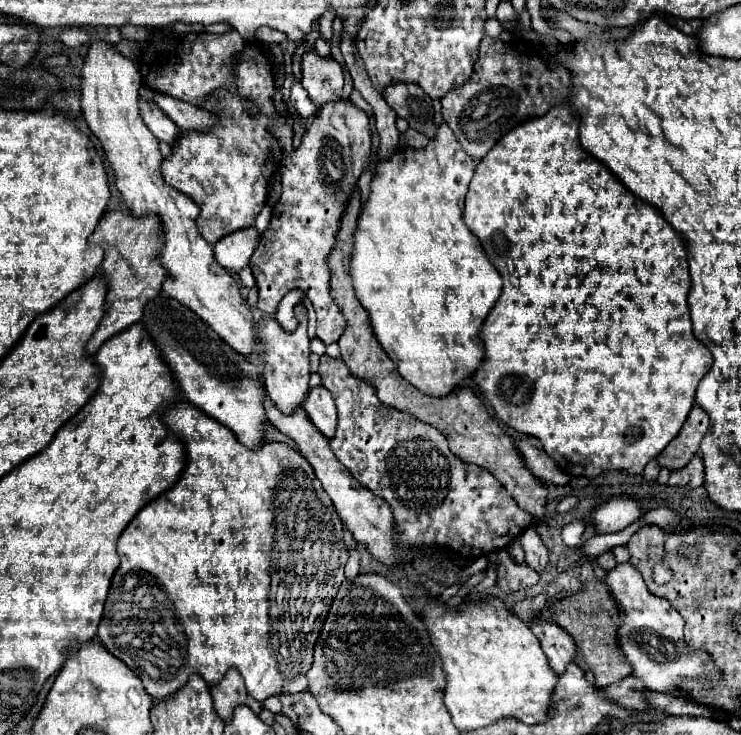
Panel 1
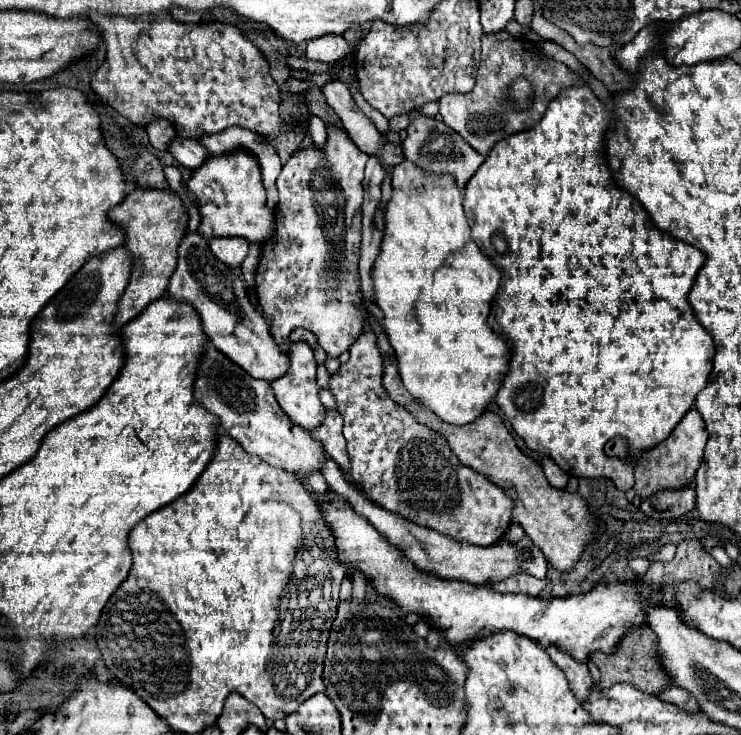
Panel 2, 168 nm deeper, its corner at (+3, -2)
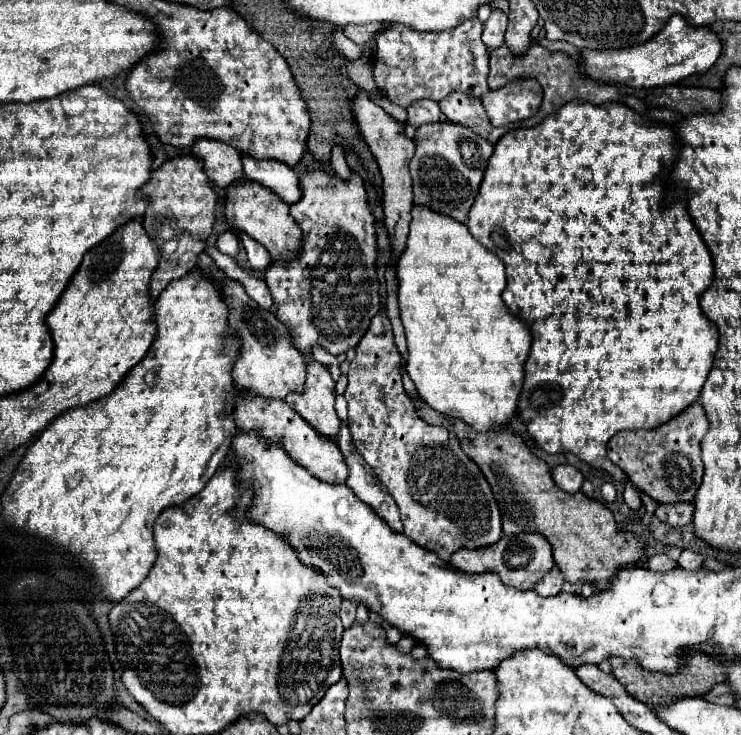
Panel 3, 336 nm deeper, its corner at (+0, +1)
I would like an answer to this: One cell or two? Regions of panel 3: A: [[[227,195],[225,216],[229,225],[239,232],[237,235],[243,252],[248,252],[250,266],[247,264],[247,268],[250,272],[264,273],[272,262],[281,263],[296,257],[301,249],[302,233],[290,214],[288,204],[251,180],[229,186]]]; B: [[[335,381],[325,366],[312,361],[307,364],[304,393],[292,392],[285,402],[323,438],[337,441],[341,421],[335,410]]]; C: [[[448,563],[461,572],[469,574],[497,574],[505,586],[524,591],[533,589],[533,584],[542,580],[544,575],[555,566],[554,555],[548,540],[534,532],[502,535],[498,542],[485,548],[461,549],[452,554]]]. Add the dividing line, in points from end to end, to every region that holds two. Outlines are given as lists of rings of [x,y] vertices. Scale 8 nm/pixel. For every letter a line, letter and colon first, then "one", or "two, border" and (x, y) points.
A: two, border (238, 231), (245, 231), (261, 243), (269, 253), (272, 261)
B: one
C: one

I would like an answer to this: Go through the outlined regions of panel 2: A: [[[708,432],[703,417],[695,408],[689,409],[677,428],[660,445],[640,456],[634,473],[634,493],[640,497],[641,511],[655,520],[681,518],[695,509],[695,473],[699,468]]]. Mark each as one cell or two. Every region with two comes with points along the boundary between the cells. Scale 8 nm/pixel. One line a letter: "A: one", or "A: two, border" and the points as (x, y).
A: two, border (692, 485), (661, 489), (641, 499)

